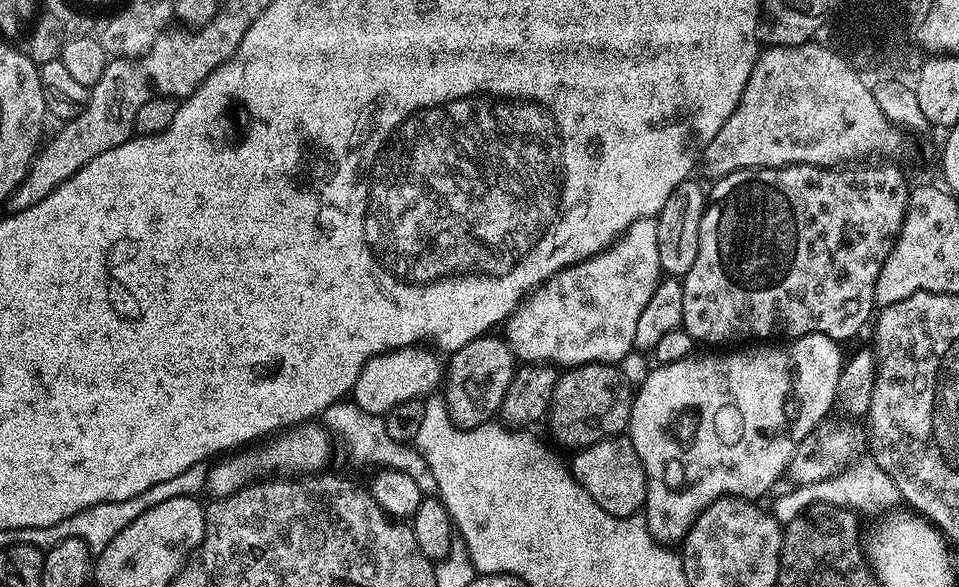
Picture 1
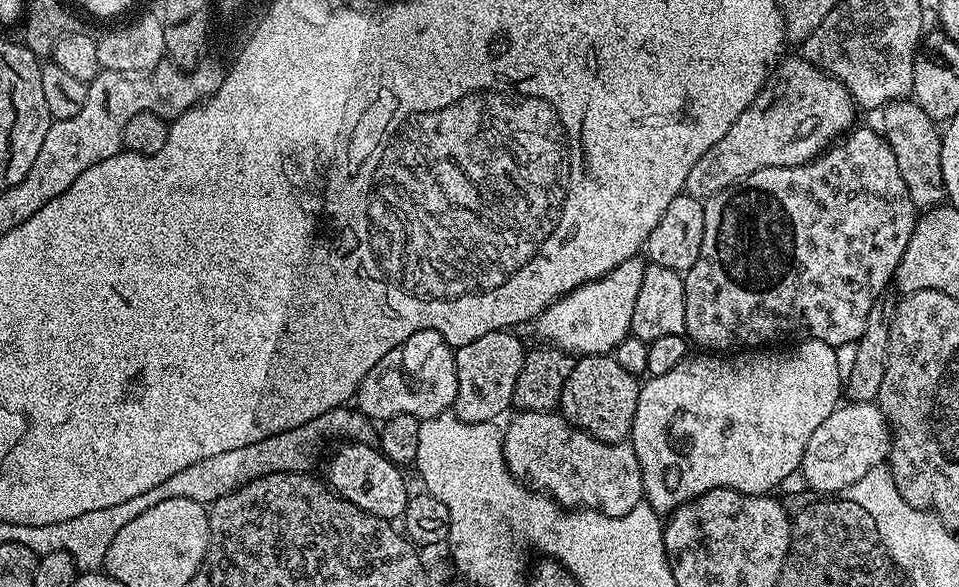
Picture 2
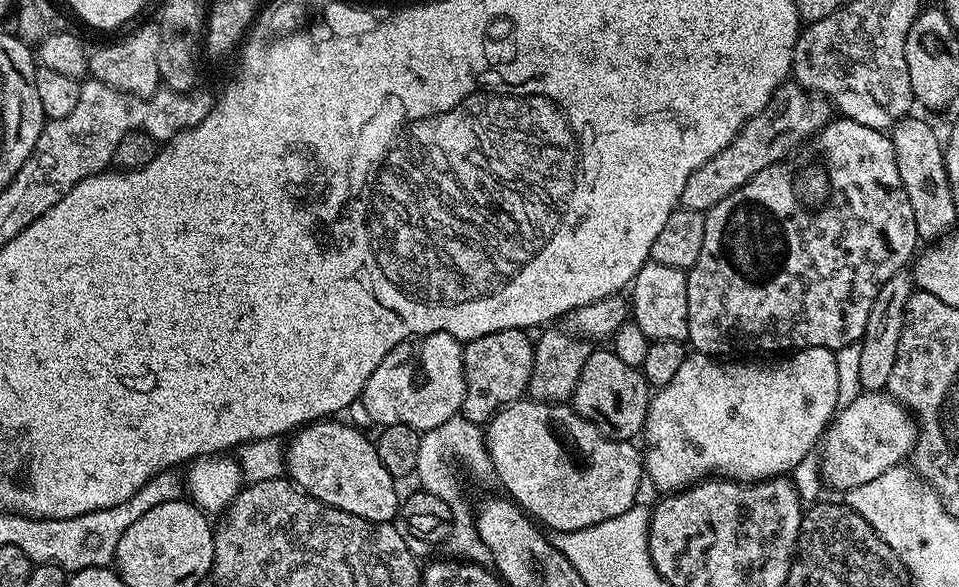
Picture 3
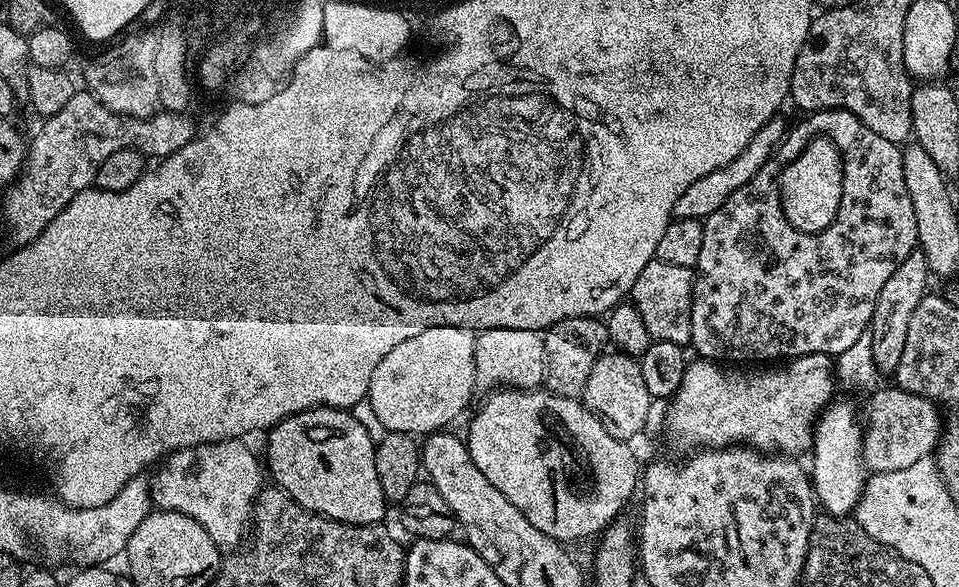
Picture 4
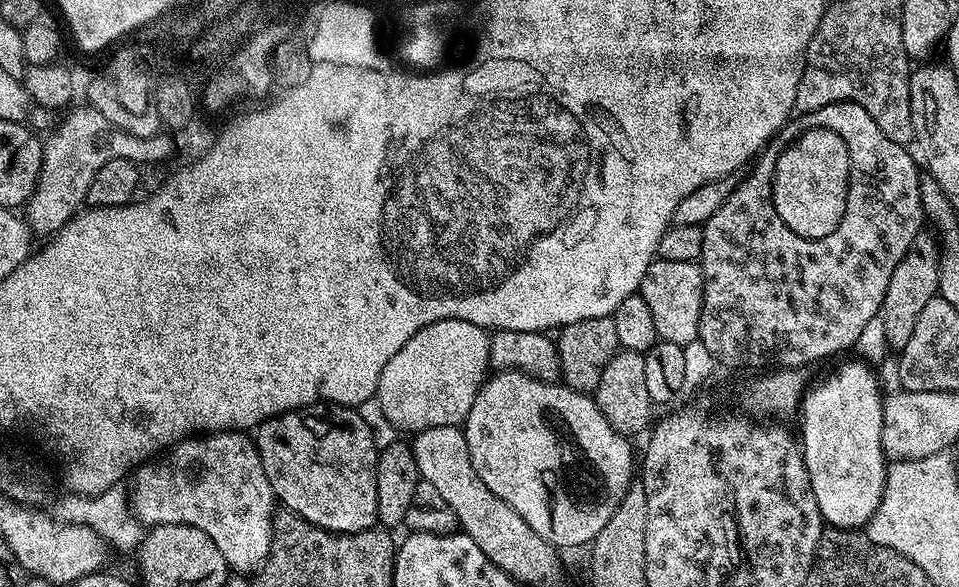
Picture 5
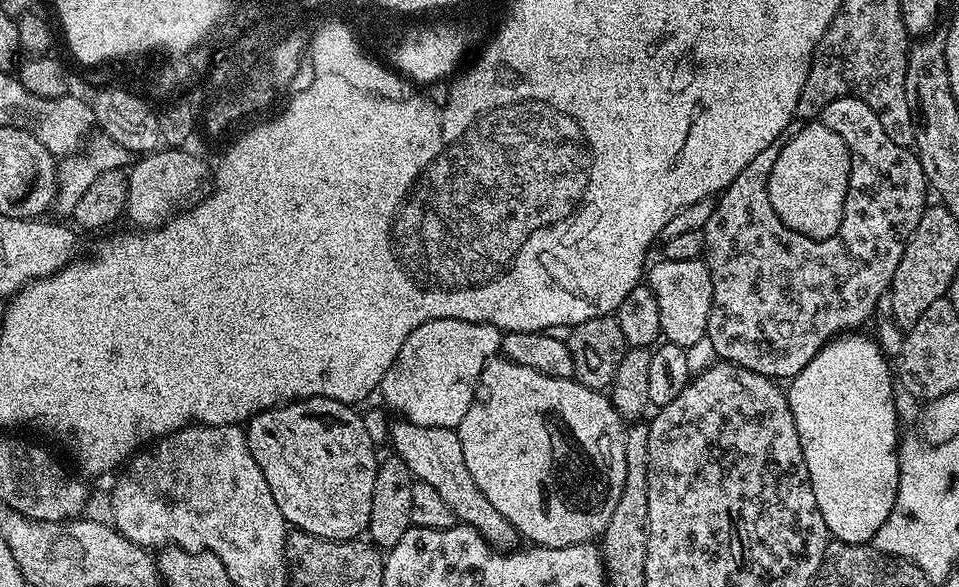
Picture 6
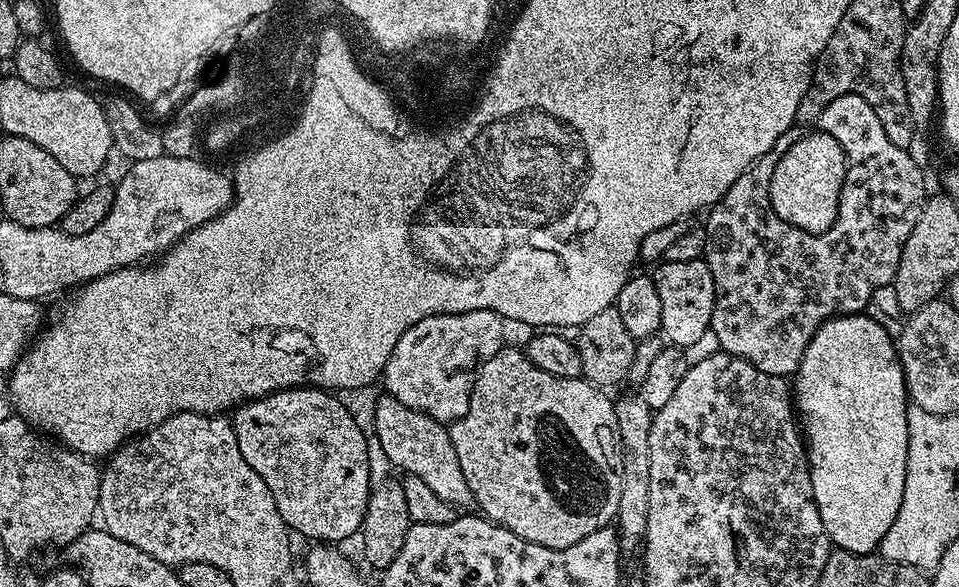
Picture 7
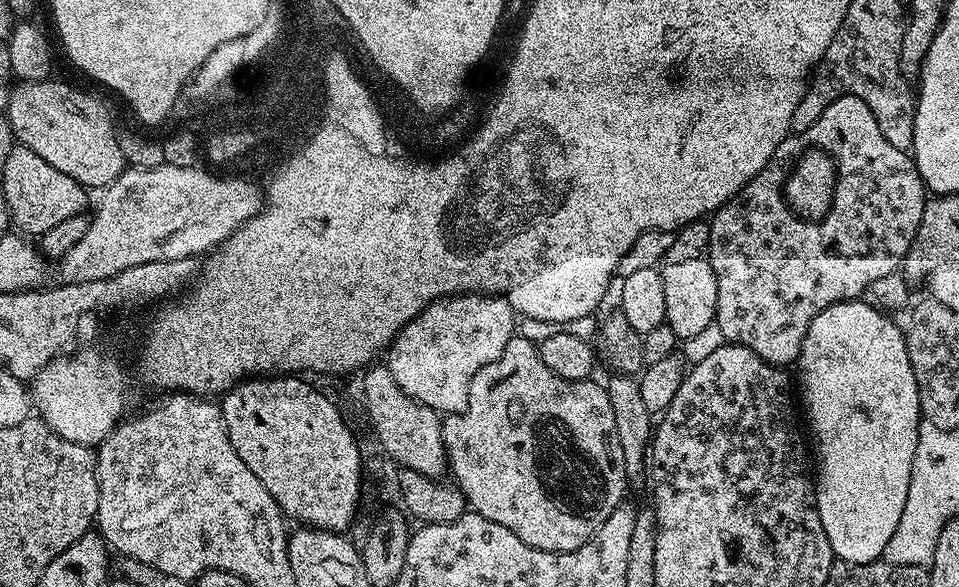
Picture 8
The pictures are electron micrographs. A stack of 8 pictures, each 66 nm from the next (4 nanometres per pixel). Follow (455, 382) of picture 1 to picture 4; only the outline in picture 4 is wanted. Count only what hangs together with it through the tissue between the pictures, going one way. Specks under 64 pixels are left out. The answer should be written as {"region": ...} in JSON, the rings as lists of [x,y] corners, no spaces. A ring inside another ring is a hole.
{"region":[[[485,328],[476,332],[474,382],[481,393],[506,388],[539,389],[544,384],[547,361],[548,352],[544,349],[544,337],[540,332],[517,328]]]}

